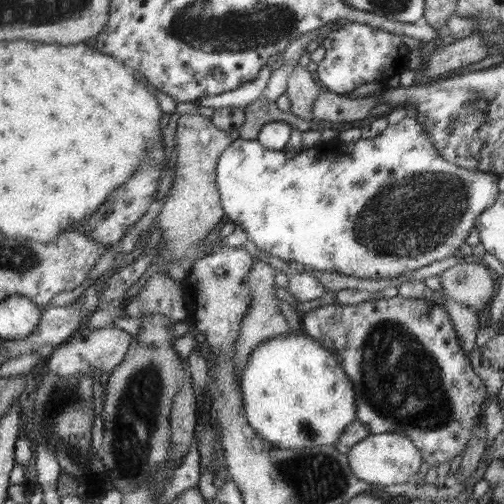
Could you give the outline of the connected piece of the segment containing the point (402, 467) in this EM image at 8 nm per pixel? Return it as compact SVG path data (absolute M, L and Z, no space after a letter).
M394 433L370 434L348 451L352 472L370 486L392 486L410 482L422 466L423 456L410 437Z

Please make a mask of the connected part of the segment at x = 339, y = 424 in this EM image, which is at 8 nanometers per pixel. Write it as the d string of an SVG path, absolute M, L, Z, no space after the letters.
M291 333L264 342L250 352L248 364L241 376L241 396L249 424L270 444L278 448L317 448L336 446L338 436L356 420L356 397L350 377L342 369L341 361L312 337Z

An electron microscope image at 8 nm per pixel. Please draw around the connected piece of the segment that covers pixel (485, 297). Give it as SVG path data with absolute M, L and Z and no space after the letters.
M484 262L458 263L439 278L447 296L475 311L484 310L497 292L492 270Z

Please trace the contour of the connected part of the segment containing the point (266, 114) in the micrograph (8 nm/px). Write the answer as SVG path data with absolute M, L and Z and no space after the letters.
M262 98L248 104L244 111L244 124L237 130L239 137L244 140L256 140L262 127L270 122L286 122L300 132L309 131L311 128L311 121L297 117L290 110L281 111L276 103Z

